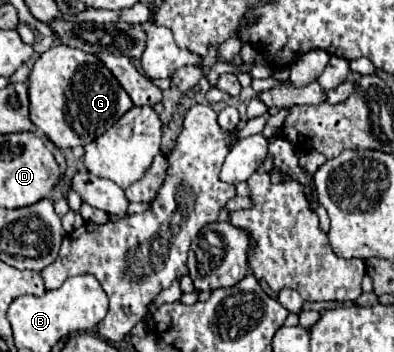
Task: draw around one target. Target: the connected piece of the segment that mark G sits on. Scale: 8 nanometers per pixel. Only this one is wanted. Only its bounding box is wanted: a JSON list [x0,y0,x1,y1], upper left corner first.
[28,44,134,148]

